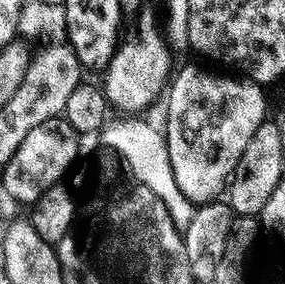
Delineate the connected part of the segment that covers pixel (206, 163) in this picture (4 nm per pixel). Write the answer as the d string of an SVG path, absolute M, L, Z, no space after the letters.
M187 65L170 78L169 88L165 93L165 136L169 147L169 163L173 167L173 179L177 179L177 187L181 187L183 194L193 203L214 201L226 190L231 180L231 172L241 159L241 151L245 151L249 139L253 139L257 127L261 127L261 123L268 116L267 97L263 94L266 92L258 81L244 79L239 75L228 75L223 71L215 72L219 73L210 73L207 69Z

